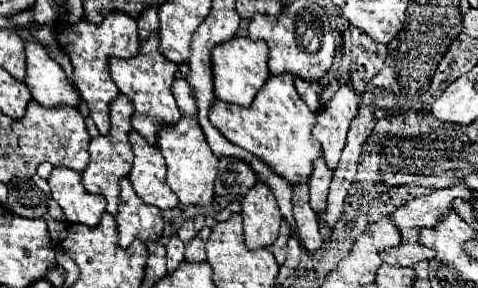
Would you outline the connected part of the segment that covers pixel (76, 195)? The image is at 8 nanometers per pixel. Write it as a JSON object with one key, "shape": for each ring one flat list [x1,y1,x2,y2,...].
{"shape":[[55,167,47,181,51,187,51,197,59,203,67,221,89,227,99,223,99,217,105,213,105,197,89,193,81,183,79,171]]}

